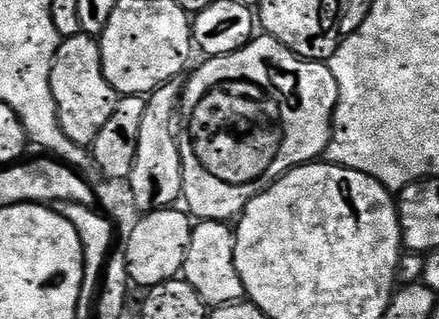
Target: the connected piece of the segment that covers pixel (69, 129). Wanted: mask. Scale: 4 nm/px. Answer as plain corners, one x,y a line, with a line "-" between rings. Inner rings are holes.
81,31
78,35
61,40
52,60
50,91
54,95
58,119
62,131
66,131
66,139
85,147
91,146
92,141
98,139
98,131
102,131
110,115
114,115
118,100
116,89
104,74
102,51
97,38

